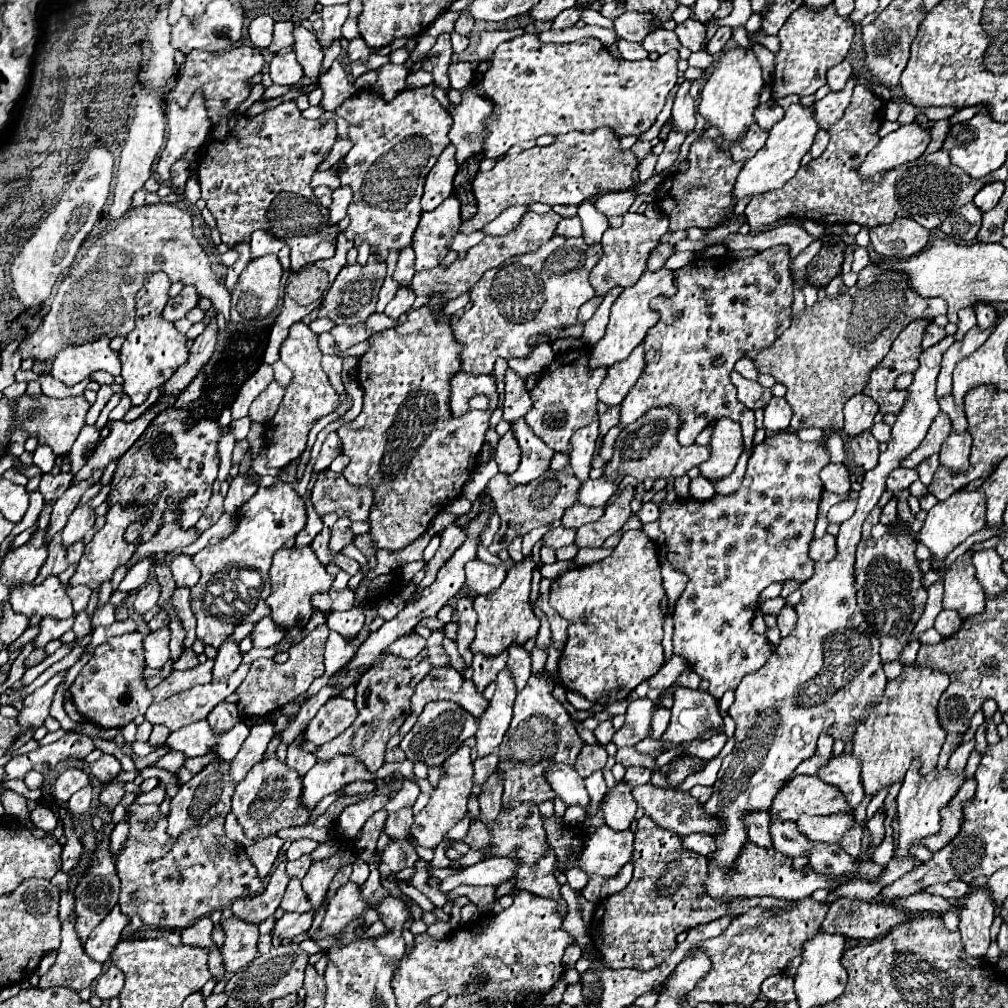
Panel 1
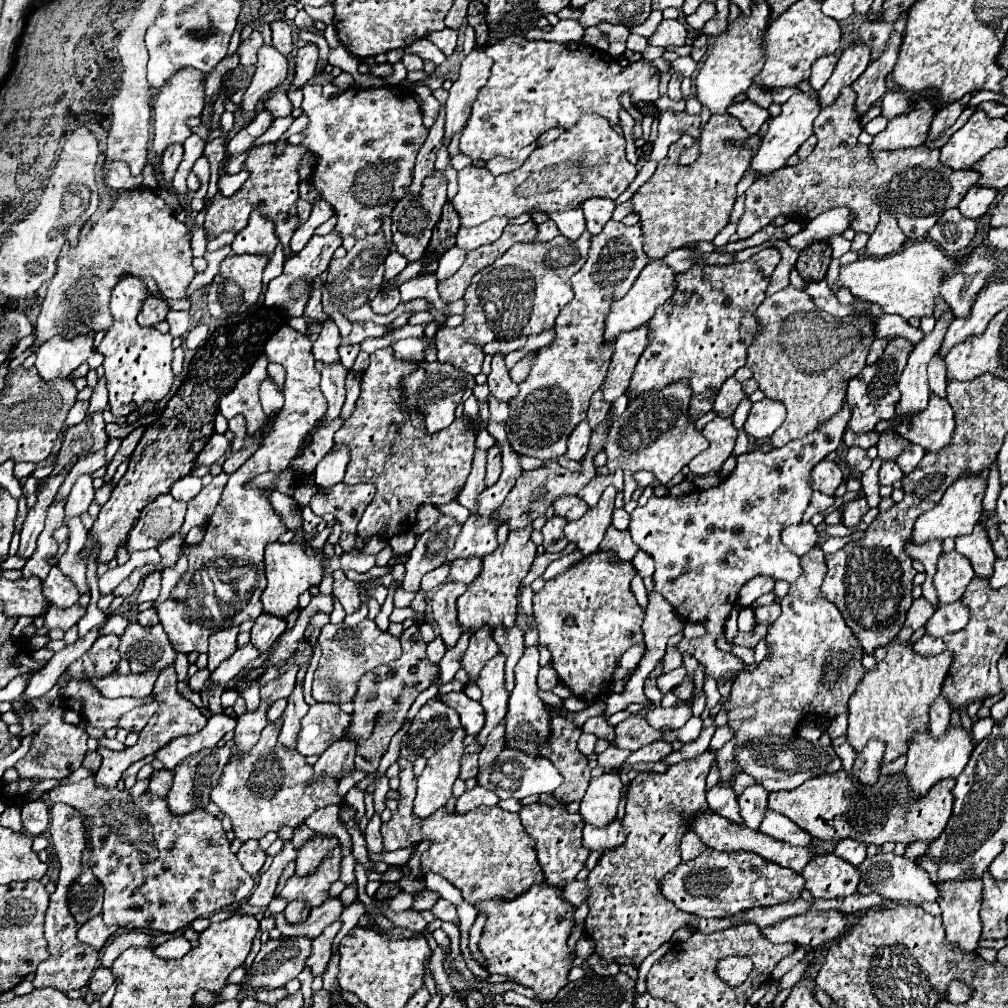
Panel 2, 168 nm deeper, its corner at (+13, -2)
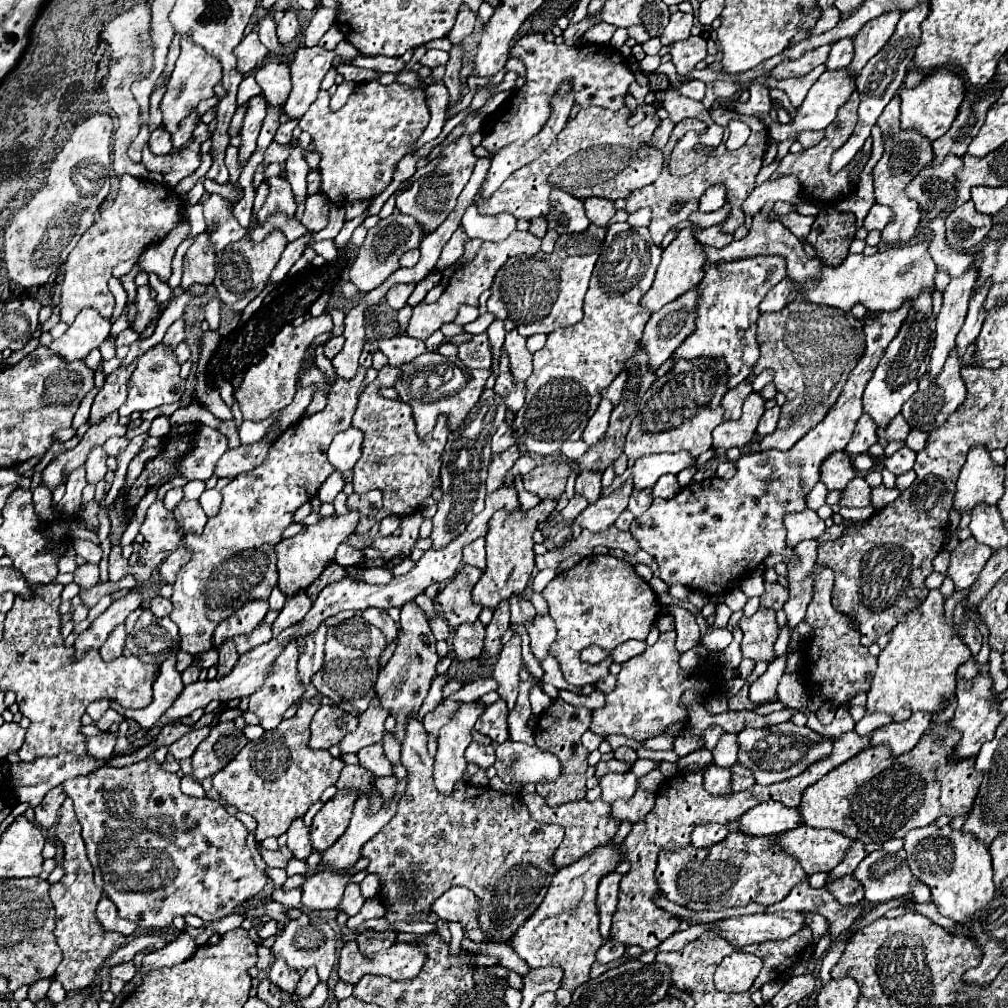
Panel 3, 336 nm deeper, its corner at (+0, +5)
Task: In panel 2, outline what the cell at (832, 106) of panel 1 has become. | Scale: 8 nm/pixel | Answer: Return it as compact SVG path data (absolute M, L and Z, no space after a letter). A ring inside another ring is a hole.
M861 40L853 42L839 58L831 78L827 80L827 84L821 88L819 92L819 102L821 106L829 106L835 102L837 94L841 92L843 86L851 86L867 68L869 64L869 48L865 48L865 44L861 44Z

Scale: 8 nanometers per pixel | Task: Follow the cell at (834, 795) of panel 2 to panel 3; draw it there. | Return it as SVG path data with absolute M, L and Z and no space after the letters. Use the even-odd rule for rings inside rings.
M942 723L942 725L930 725L930 729L918 741L918 745L900 757L890 757L890 749L886 745L864 749L856 757L838 765L838 769L826 773L826 777L822 777L818 783L804 789L798 805L804 823L816 829L838 831L850 839L860 839L862 843L882 845L892 837L904 837L910 829L930 825L940 815L948 815L952 819L966 815L972 809L982 775L974 771L974 759L960 761L958 765L942 765L946 753L950 753L950 745L954 745L956 739L958 733L954 733L954 729L946 729L946 723Z

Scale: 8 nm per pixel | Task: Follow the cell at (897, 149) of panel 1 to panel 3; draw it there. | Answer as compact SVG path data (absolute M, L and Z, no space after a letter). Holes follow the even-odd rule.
M938 69L936 73L928 75L914 89L900 89L900 99L902 99L900 129L914 129L930 141L942 137L956 119L958 107L964 101L964 91L966 91L964 81L946 69Z

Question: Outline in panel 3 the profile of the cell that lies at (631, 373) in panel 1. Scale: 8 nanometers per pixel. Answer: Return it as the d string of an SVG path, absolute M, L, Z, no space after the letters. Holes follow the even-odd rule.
M690 289L688 293L680 295L678 299L650 315L642 339L638 343L640 349L644 349L648 355L650 371L658 369L674 353L674 349L680 347L680 343L692 333L696 299L696 289Z

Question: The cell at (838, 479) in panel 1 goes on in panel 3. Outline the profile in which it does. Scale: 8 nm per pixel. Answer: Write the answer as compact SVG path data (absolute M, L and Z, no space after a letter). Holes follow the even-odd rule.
M838 451L832 453L824 463L822 463L822 477L820 481L832 491L832 489L844 489L856 475L856 469L852 467L852 461L848 453Z

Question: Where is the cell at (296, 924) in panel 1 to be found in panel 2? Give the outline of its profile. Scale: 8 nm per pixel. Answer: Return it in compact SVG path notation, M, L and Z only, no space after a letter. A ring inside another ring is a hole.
M293 900L293 902L289 902L287 908L285 908L285 916L287 916L287 920L289 920L291 924L303 922L303 920L309 916L309 912L311 912L311 906L305 904L303 900Z

